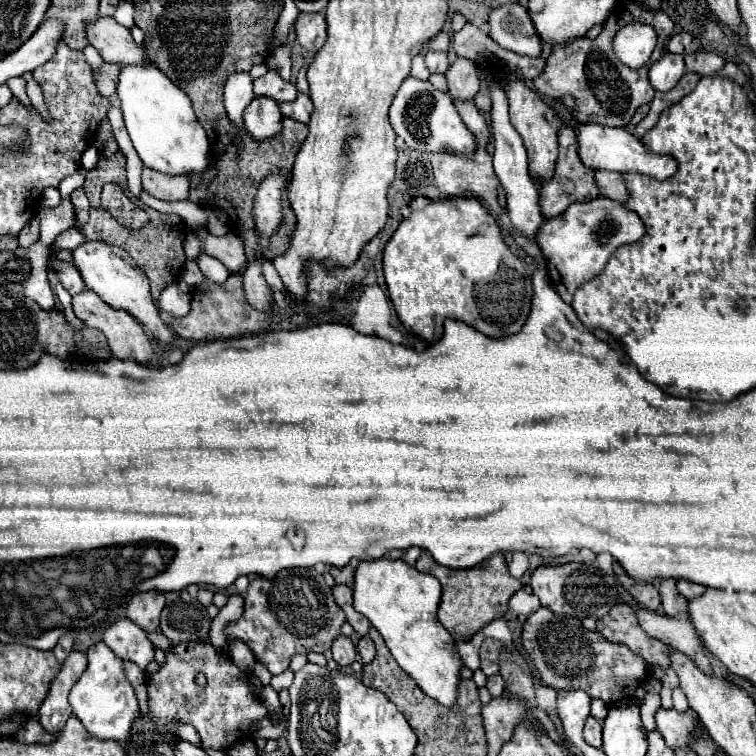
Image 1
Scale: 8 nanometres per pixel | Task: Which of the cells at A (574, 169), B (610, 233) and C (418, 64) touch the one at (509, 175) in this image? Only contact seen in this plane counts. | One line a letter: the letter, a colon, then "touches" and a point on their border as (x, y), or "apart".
A: touches (539, 203)
B: touches (539, 228)
C: apart

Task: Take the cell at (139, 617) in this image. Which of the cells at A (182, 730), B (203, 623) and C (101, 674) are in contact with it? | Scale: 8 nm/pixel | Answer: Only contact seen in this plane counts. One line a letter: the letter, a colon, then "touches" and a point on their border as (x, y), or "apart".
A: apart
B: touches (159, 619)
C: apart

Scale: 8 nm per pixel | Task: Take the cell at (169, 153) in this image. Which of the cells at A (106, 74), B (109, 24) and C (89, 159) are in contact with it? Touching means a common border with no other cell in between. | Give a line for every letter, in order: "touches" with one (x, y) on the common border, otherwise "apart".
A: touches (116, 83)
B: touches (135, 64)
C: apart

